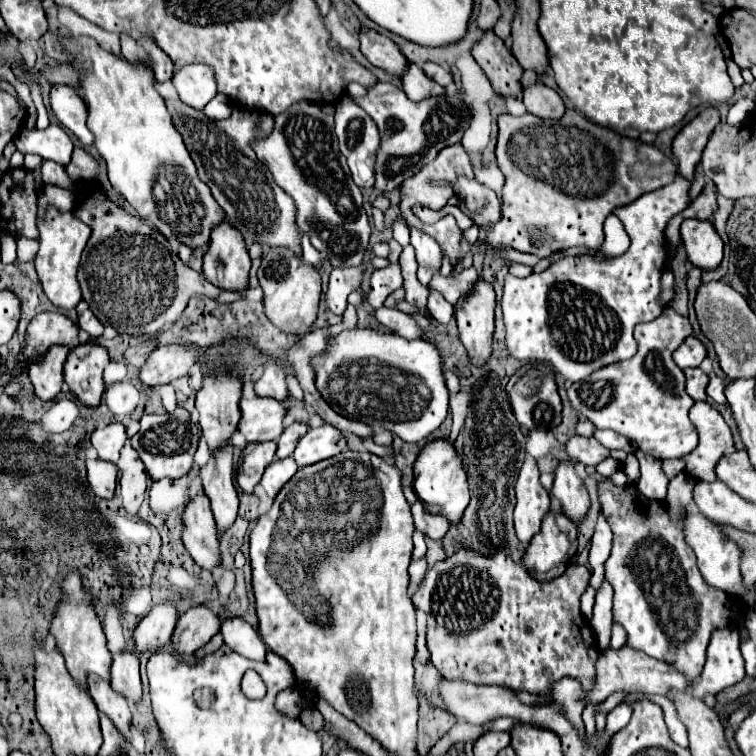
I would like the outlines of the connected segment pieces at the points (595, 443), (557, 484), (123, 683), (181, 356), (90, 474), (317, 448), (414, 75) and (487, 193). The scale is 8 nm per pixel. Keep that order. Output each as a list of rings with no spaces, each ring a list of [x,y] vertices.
[[[573,436],[567,444],[565,450],[573,462],[583,462],[585,466],[597,466],[605,458],[609,458],[609,450],[595,438],[585,438],[585,436]]]
[[[559,460],[555,468],[553,496],[561,502],[561,510],[573,520],[579,522],[589,510],[589,496],[583,480],[575,472],[575,464],[569,460]]]
[[[125,650],[113,654],[111,664],[111,684],[127,700],[139,702],[141,698],[141,680],[139,680],[139,656]]]
[[[159,346],[143,364],[139,378],[145,386],[171,384],[173,380],[185,376],[191,364],[199,362],[201,354],[203,348],[197,346]]]
[[[87,460],[87,482],[95,496],[113,498],[117,486],[117,466],[105,460]]]
[[[321,426],[321,428],[311,428],[297,444],[293,458],[299,464],[299,468],[315,464],[319,460],[331,458],[339,452],[345,450],[345,436],[333,428],[333,426]]]
[[[409,62],[407,74],[403,74],[401,84],[403,84],[405,94],[413,102],[419,102],[419,100],[429,98],[429,96],[445,94],[445,88],[441,88],[437,82],[431,82],[431,78],[427,78],[427,74],[423,74],[423,70],[419,66],[415,66],[413,62]]]
[[[459,178],[451,186],[455,188],[455,194],[459,194],[461,212],[465,212],[477,226],[495,224],[501,218],[499,198],[487,186],[467,178]]]

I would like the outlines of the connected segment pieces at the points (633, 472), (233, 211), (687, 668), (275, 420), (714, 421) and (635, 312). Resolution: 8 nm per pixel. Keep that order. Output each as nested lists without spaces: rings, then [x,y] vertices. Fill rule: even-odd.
[[[633,454],[627,456],[627,460],[621,464],[621,470],[629,476],[631,484],[637,484],[637,480],[639,480],[639,462],[637,462],[637,458]]]
[[[169,100],[167,106],[173,116],[173,124],[181,132],[185,146],[197,166],[199,178],[211,188],[211,194],[225,210],[227,220],[241,230],[243,238],[269,246],[287,246],[301,254],[295,226],[295,204],[273,182],[271,172],[257,162],[255,152],[249,148],[249,142],[255,140],[259,112],[235,108],[231,118],[211,120],[203,112],[179,100]]]
[[[609,478],[597,484],[597,494],[599,494],[601,512],[613,532],[611,556],[605,562],[605,580],[613,586],[615,592],[613,622],[625,628],[627,632],[625,646],[641,650],[657,660],[669,662],[689,680],[695,680],[703,670],[705,650],[711,640],[711,634],[719,628],[729,628],[731,620],[737,620],[737,616],[741,614],[741,604],[735,602],[723,590],[711,588],[701,578],[695,564],[695,554],[691,546],[685,542],[683,534],[685,516],[681,516],[679,522],[673,522],[665,502],[661,502],[657,508],[647,500],[643,500],[643,496],[637,492],[635,486],[629,484],[625,488],[617,488]]]
[[[243,398],[241,400],[241,420],[239,432],[247,442],[265,442],[277,440],[283,432],[283,418],[287,408],[279,400],[271,398]]]
[[[695,402],[689,412],[689,418],[697,428],[699,446],[691,454],[683,456],[683,460],[687,462],[685,472],[697,480],[713,482],[715,464],[725,454],[725,450],[733,446],[731,430],[725,424],[723,416],[707,402]]]
[[[677,174],[671,184],[643,194],[635,202],[613,210],[613,214],[623,222],[627,236],[631,238],[631,246],[623,256],[609,258],[605,262],[597,262],[591,256],[565,256],[549,266],[545,272],[531,274],[527,278],[507,274],[501,306],[507,328],[509,354],[519,360],[549,362],[555,372],[565,376],[567,382],[577,382],[607,364],[631,358],[637,352],[637,342],[633,338],[635,324],[651,322],[663,312],[657,304],[657,296],[661,292],[661,272],[665,268],[667,256],[667,240],[663,230],[675,214],[687,208],[689,186],[691,182]]]

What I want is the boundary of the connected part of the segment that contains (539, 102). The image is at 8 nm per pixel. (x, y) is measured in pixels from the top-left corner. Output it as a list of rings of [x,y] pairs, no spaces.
[[[541,82],[523,88],[523,102],[527,112],[539,118],[561,118],[565,114],[565,104],[561,96]]]

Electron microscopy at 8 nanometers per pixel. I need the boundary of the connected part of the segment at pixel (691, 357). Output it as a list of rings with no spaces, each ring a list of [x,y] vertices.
[[[689,336],[689,338],[673,352],[673,360],[675,360],[675,364],[677,364],[681,370],[699,366],[699,364],[705,360],[705,356],[707,356],[705,346],[703,346],[695,336]]]

